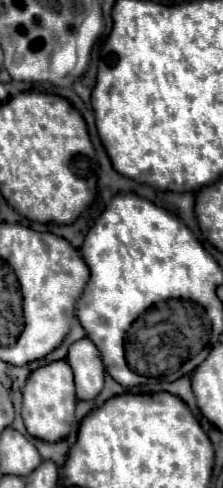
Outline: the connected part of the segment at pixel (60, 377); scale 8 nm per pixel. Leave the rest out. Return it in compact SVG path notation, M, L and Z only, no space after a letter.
M52 361L44 367L38 367L30 373L26 387L22 389L22 419L26 429L32 437L54 443L64 439L70 433L74 423L74 405L76 405L76 391L72 383L72 367L62 361Z

